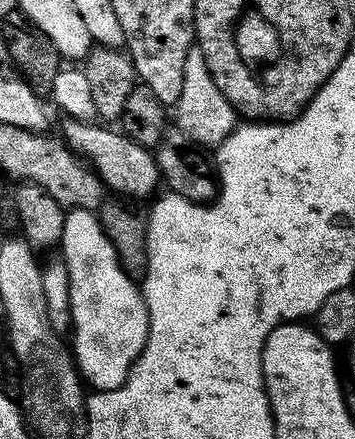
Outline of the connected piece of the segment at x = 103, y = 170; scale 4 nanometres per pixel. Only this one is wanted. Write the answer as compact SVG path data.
M64 116L61 121L61 132L59 133L63 141L72 151L82 156L89 166L96 171L99 175L99 180L101 180L104 188L106 188L108 192L114 193L119 197L126 197L131 201L140 201L139 199L147 198L147 200L150 200L152 196L160 190L160 188L158 189L158 187L161 187L159 166L157 165L154 154L152 154L148 148L137 145L128 135L124 135L118 130L115 130L116 132L110 131L110 129L107 128L110 126L100 125L95 121L84 121L82 119L73 119L67 116Z

